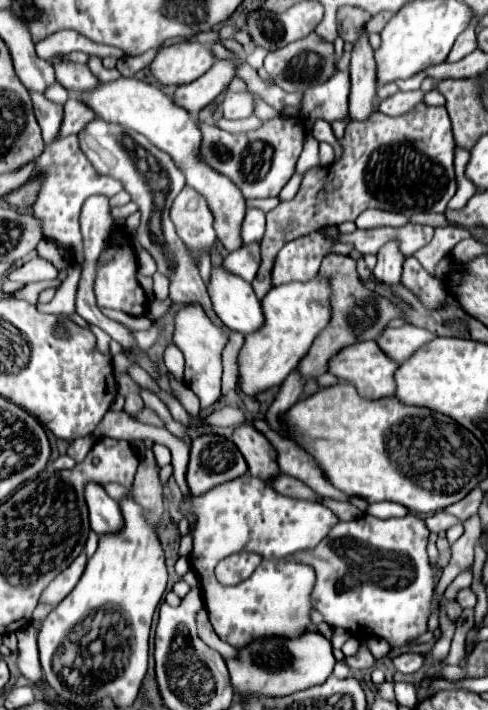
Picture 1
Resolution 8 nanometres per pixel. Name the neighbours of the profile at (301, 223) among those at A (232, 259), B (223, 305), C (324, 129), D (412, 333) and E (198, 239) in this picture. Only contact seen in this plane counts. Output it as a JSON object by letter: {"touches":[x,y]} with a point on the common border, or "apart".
{"A":{"touches":[260,262]},"B":{"touches":[254,291]},"C":{"touches":[342,148]},"D":"apart","E":"apart"}

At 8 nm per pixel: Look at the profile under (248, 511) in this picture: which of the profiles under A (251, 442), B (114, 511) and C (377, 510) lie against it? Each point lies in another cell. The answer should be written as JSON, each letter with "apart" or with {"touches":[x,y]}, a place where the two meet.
{"A":{"touches":[257,477]},"B":"apart","C":"apart"}

